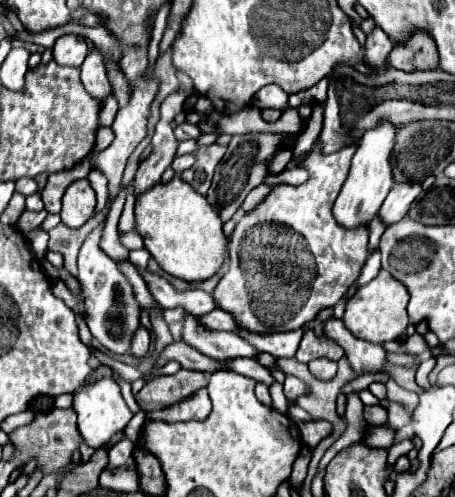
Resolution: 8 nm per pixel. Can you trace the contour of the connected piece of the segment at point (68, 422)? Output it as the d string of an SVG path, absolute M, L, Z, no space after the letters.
M53 409L51 413L39 413L31 425L19 427L11 435L11 443L17 449L15 459L29 461L37 459L37 467L43 469L43 473L51 473L57 469L63 469L71 463L71 453L81 445L81 435L77 429L77 415L73 409Z

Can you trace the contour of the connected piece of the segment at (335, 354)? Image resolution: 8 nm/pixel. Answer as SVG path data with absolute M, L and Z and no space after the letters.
M311 327L303 333L303 341L299 343L299 349L295 353L295 357L301 363L309 363L309 361L319 359L319 357L327 357L331 361L339 361L343 355L345 355L343 349L335 341L331 341L325 333L317 335Z

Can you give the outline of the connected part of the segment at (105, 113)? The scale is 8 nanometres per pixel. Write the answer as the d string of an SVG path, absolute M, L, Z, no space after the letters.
M109 95L103 103L101 103L101 111L99 111L99 127L109 127L115 119L115 113L117 113L117 101L113 95Z

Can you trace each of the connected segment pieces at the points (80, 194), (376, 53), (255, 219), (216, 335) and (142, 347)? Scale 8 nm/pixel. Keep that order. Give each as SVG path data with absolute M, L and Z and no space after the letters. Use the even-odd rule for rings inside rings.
M79 179L71 183L63 195L61 221L71 229L79 229L95 213L95 191L89 179Z
M375 27L369 35L367 35L367 41L365 41L365 57L363 57L363 61L367 63L367 65L373 65L373 67L377 67L379 69L379 73L377 75L383 75L387 69L383 69L383 65L385 65L385 61L387 61L387 55L391 53L391 49L393 49L393 43L391 43L391 39L379 29L379 27Z
M319 145L301 161L311 173L311 179L299 187L289 187L289 185L277 185L271 195L251 213L243 215L241 221L235 227L235 233L231 235L231 245L229 245L229 269L221 275L213 297L219 309L231 313L243 329L251 329L255 333L267 333L267 331L295 331L307 325L309 321L317 319L317 313L335 307L341 297L349 291L349 287L357 281L361 267L367 259L367 239L369 239L369 229L343 229L341 225L335 223L335 217L331 213L333 203L347 179L349 167L351 167L351 157L355 153L355 145L343 147L341 151L333 155L321 155ZM263 211L283 211L283 215L267 215L263 217ZM283 227L289 227L285 233Z
M187 315L183 325L183 341L201 353L205 353L211 359L235 359L235 357L251 357L257 359L259 351L243 341L235 333L223 333L223 331L207 331L197 321L195 315Z
M141 327L135 335L133 335L133 345L131 345L131 355L141 359L149 353L149 331L145 327Z

